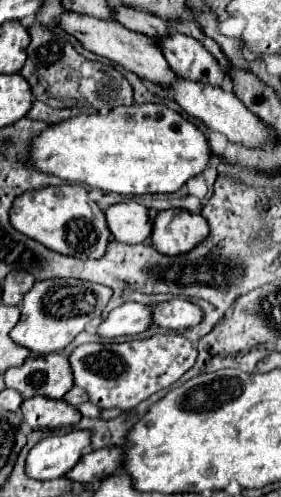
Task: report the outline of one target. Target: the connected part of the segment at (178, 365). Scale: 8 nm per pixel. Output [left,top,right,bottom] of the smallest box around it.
[68,333,196,411]

